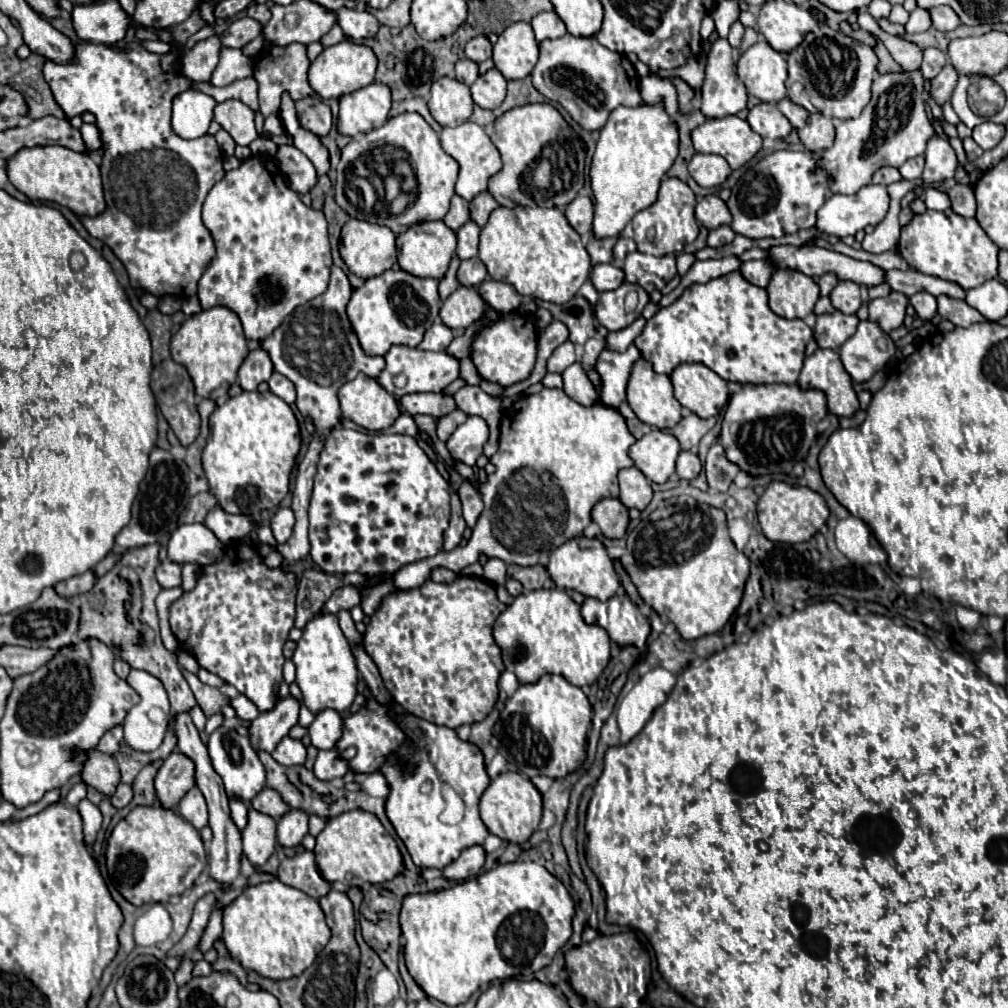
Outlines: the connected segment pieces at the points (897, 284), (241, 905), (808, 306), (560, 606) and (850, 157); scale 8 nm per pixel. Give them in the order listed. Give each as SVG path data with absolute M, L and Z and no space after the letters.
M888 270L886 280L896 292L906 294L908 298L918 292L930 292L934 298L944 294L950 298L964 300L966 296L966 290L958 288L958 284L950 284L948 280L938 280L938 276L926 276L918 270Z
M280 880L264 882L258 886L248 886L230 906L224 908L222 924L224 924L222 940L230 956L238 960L246 970L254 970L256 974L270 980L288 980L288 978L300 976L330 940L330 928L324 922L324 912L318 900L306 896L304 892L296 888L282 884Z
M778 268L766 290L772 312L788 320L810 316L820 298L818 284L810 276L790 268Z
M558 588L532 590L516 596L514 602L498 616L494 624L494 638L502 650L502 662L506 670L514 672L520 684L534 684L546 672L562 674L574 686L594 684L610 660L610 638L606 630L586 624L580 616L580 606L564 590Z
M922 72L882 74L872 84L872 100L856 120L836 122L834 146L824 150L818 166L832 176L830 192L854 194L868 186L872 174L882 166L900 168L908 158L924 154L926 142L934 136L934 128L924 110L924 76Z

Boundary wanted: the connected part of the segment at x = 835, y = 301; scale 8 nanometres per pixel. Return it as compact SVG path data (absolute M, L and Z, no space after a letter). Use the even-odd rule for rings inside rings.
M838 282L838 286L830 294L830 300L832 306L842 314L856 314L862 306L860 286L856 286L854 282Z

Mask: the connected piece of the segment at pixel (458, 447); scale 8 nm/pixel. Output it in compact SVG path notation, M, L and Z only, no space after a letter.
M468 416L464 424L460 424L446 442L452 458L462 460L468 466L476 464L476 458L482 454L482 446L488 440L488 424L480 416Z

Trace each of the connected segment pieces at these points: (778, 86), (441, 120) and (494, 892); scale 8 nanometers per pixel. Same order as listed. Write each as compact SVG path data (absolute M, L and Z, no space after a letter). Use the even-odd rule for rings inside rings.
M766 40L750 46L736 62L738 78L746 84L748 92L762 102L776 104L786 98L786 60L784 54L772 50Z
M442 78L432 84L428 108L440 126L458 126L470 118L474 100L466 84L454 78Z
M510 862L510 864L500 864L488 872L478 874L476 878L470 878L466 882L458 882L448 890L440 890L440 892L428 892L428 894L412 894L404 898L402 904L402 912L400 912L400 926L402 926L402 936L406 940L404 944L404 958L406 958L406 968L410 972L410 976L414 976L414 980L418 980L418 986L430 996L436 998L442 1004L448 1006L456 1006L466 1002L482 984L488 984L492 980L504 980L504 978L514 978L514 976L528 976L534 974L538 970L542 970L544 966L548 966L554 958L554 954L570 940L572 936L572 916L574 916L574 902L568 894L568 890L564 888L564 884L552 876L546 868L542 868L536 862Z

